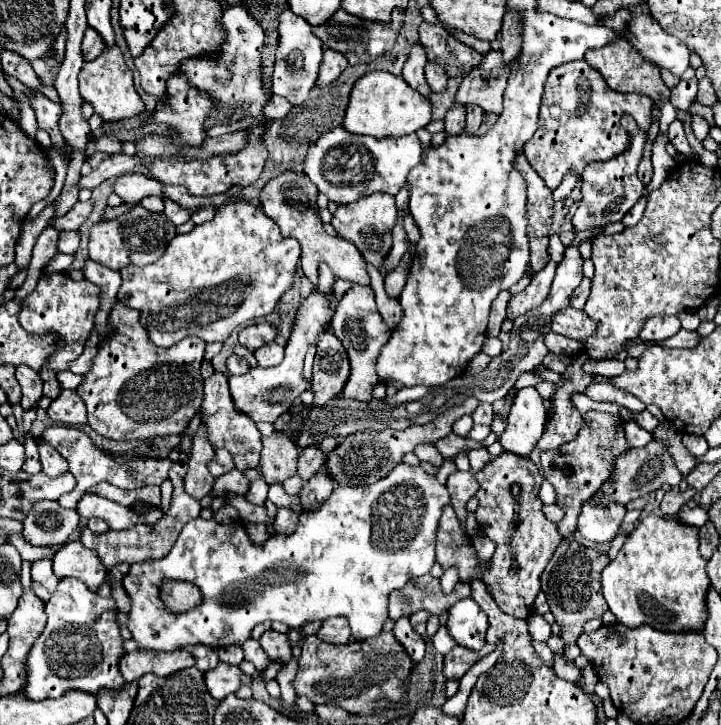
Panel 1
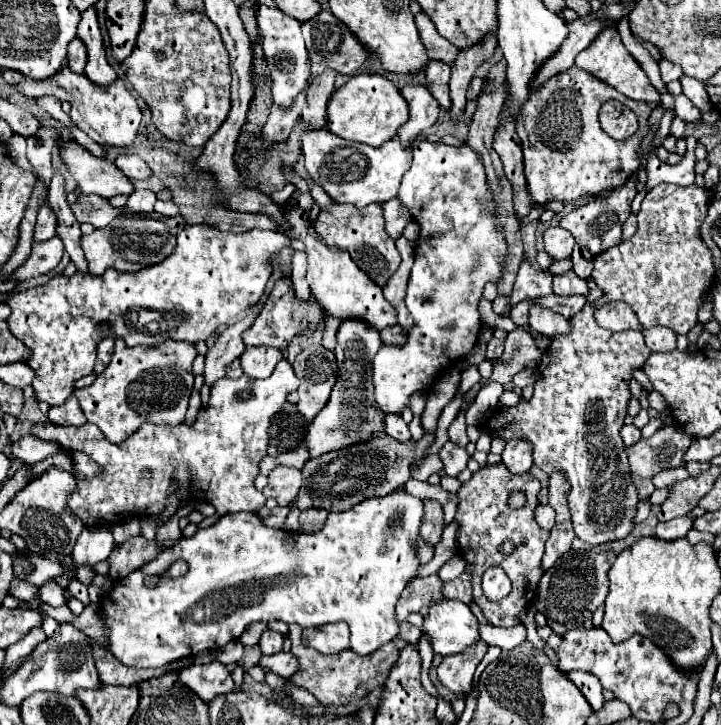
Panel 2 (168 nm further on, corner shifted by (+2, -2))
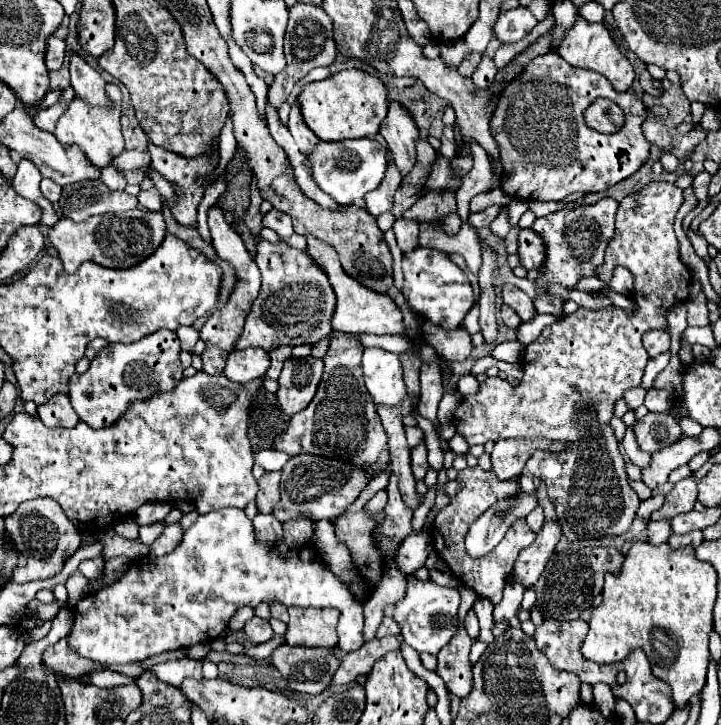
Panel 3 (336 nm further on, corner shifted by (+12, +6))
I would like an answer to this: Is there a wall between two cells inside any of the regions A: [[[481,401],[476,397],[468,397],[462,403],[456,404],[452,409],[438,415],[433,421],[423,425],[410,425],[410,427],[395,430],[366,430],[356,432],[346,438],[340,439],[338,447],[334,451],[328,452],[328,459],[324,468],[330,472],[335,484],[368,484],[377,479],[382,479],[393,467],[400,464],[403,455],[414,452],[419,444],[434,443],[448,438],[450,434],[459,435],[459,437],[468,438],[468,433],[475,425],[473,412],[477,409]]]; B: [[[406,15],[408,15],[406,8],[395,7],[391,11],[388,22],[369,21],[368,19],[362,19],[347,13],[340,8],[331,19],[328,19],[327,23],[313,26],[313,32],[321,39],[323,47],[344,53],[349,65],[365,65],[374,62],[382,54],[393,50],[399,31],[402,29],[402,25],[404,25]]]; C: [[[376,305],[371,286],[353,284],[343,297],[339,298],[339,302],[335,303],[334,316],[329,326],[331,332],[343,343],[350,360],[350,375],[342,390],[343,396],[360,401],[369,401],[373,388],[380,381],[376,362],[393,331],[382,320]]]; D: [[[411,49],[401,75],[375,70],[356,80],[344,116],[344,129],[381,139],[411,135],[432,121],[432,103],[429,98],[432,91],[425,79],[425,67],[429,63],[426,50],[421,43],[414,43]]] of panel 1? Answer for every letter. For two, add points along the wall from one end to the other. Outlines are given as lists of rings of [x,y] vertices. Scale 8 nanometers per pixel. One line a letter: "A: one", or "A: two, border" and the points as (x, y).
A: two, border (471, 415), (464, 414), (458, 417), (451, 425), (453, 433)
B: one
C: one
D: two, border (400, 76), (413, 88), (428, 97)

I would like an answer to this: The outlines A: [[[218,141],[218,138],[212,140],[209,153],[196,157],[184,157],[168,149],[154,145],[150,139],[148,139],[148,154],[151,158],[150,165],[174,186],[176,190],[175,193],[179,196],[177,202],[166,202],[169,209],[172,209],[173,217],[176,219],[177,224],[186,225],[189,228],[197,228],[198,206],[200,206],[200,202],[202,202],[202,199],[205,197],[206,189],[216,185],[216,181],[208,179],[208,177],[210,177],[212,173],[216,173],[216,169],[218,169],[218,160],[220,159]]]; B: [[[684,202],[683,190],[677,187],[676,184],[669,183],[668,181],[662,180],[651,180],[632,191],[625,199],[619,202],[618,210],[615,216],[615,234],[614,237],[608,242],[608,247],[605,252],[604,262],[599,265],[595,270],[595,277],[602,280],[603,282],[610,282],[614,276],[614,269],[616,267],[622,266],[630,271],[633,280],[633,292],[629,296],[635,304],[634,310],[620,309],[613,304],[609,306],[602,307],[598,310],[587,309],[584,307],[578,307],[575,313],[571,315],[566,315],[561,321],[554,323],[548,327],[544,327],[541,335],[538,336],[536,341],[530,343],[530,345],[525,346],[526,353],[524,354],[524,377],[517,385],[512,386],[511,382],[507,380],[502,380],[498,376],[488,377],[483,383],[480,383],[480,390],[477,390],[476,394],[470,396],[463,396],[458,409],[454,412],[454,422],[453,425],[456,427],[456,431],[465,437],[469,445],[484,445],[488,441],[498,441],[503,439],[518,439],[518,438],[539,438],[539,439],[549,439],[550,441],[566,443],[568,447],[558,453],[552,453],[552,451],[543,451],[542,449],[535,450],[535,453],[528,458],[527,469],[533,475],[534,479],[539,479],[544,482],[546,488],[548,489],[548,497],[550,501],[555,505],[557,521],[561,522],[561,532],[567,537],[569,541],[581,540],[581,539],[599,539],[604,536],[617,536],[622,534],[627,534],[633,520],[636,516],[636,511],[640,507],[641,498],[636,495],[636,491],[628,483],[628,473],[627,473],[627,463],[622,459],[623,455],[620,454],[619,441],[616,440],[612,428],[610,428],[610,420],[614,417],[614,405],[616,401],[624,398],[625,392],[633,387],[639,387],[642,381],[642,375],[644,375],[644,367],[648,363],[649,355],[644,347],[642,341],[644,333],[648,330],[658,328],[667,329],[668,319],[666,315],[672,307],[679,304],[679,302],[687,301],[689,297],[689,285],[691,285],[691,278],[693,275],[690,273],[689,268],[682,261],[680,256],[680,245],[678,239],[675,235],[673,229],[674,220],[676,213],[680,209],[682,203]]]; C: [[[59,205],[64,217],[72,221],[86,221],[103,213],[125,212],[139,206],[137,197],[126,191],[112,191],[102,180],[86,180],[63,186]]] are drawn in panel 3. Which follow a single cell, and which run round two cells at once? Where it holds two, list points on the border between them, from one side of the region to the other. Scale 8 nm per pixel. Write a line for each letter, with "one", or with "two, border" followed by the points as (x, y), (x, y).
A: one
B: one
C: one

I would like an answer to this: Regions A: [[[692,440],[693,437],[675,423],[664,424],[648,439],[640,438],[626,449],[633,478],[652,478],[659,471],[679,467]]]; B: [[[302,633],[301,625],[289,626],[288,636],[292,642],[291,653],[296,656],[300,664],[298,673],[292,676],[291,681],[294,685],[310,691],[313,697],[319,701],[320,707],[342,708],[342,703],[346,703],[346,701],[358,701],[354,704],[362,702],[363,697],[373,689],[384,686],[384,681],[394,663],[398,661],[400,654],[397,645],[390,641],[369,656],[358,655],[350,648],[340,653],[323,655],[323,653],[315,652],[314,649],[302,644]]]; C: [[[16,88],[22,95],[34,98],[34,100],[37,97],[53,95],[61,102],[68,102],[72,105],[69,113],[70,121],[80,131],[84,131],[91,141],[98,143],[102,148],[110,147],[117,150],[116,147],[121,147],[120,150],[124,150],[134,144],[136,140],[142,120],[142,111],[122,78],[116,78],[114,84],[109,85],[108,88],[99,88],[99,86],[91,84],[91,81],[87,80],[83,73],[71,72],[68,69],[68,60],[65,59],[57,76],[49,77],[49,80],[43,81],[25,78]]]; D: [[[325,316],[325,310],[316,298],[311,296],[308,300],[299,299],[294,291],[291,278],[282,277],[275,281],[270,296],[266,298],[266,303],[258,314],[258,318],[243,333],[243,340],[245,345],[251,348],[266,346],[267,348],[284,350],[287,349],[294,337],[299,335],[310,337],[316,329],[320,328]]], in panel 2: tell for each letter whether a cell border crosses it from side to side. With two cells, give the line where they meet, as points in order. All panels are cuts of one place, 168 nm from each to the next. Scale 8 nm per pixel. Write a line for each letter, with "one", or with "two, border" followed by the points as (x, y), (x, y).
A: one
B: one
C: one
D: one

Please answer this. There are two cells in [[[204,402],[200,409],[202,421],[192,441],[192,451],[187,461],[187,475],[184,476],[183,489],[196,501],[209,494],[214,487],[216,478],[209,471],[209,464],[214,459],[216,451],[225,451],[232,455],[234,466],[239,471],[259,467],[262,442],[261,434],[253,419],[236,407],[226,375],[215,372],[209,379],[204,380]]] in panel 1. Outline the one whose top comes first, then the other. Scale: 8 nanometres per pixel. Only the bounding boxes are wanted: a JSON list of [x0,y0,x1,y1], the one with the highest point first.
[[199,372,262,471],[183,426,216,501]]

